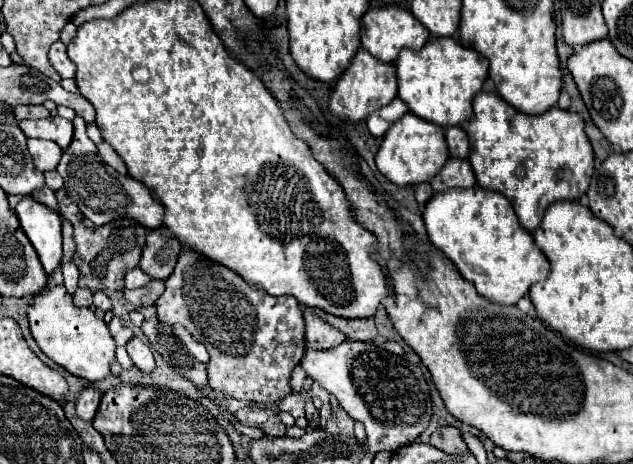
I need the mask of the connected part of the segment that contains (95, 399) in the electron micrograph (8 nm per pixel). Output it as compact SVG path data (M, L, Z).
M85 388L79 394L79 400L77 400L77 414L79 414L79 418L83 418L85 422L91 422L95 418L99 402L101 402L101 394L97 390L93 390L93 388Z

